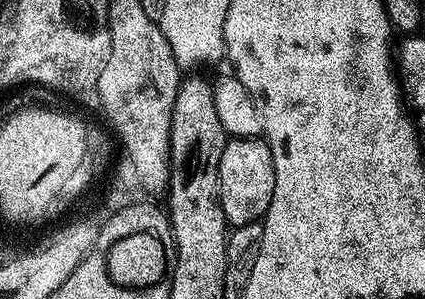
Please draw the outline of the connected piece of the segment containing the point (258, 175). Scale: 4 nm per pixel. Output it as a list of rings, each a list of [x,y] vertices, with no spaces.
[[[230,138],[220,152],[218,169],[218,203],[231,227],[261,222],[272,204],[272,188],[276,188],[276,168],[272,164],[270,144],[257,138]]]

